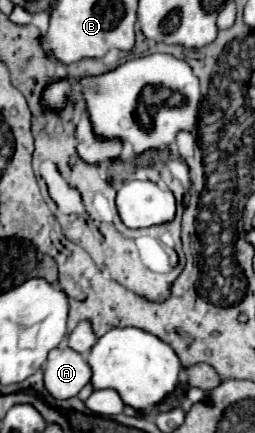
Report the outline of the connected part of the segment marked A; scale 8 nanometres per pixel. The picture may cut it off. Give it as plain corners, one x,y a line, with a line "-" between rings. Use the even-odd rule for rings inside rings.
62,346
48,354
44,384
54,398
68,400
76,396
90,382
90,376
92,370
88,368
88,362
78,352
72,352
72,348

